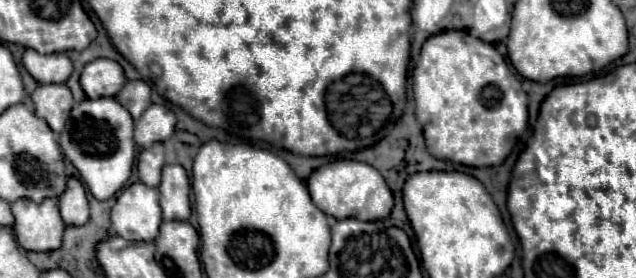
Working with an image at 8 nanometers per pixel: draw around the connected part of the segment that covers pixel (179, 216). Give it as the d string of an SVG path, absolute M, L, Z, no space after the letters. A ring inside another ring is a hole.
M163 166L159 194L163 220L189 220L189 176L183 166Z

